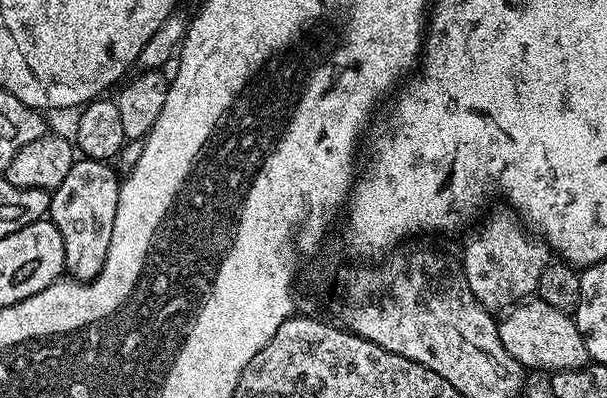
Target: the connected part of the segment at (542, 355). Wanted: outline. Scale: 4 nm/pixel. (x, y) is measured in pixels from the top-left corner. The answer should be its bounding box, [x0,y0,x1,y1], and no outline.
[498,299,588,371]

